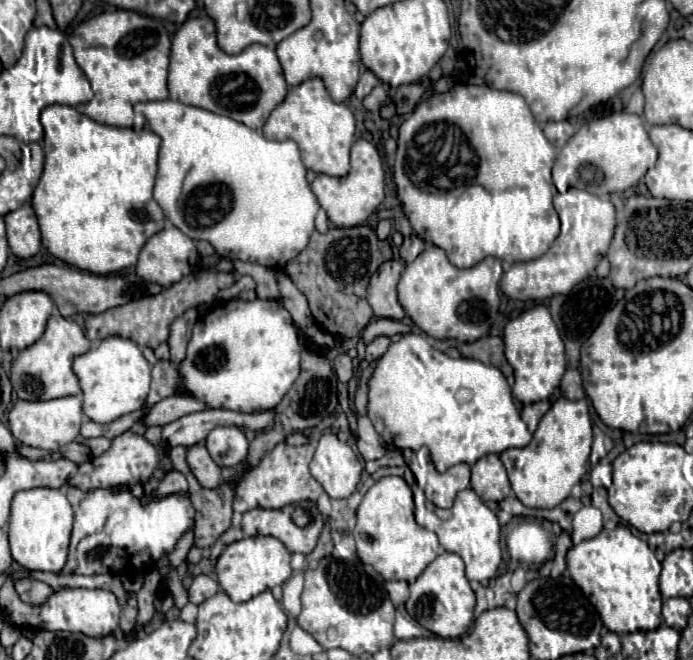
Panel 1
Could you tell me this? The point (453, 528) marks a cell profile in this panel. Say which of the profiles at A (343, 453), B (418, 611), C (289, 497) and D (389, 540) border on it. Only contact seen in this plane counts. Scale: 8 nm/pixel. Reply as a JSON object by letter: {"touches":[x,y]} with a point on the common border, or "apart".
{"A":"apart","B":{"touches":[462,561]},"C":"apart","D":{"touches":[421,525]}}

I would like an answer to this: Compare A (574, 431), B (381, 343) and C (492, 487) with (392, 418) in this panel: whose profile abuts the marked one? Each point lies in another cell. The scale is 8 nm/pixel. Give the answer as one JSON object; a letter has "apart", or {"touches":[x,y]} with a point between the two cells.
{"A":{"touches":[519,447]},"B":{"touches":[384,352]},"C":{"touches":[485,455]}}

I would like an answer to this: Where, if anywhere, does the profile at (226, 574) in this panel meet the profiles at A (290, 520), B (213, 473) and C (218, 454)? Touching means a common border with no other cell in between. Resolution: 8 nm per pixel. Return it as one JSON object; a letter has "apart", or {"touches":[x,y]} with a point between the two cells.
{"A":{"touches":[272,537]},"B":"apart","C":"apart"}

